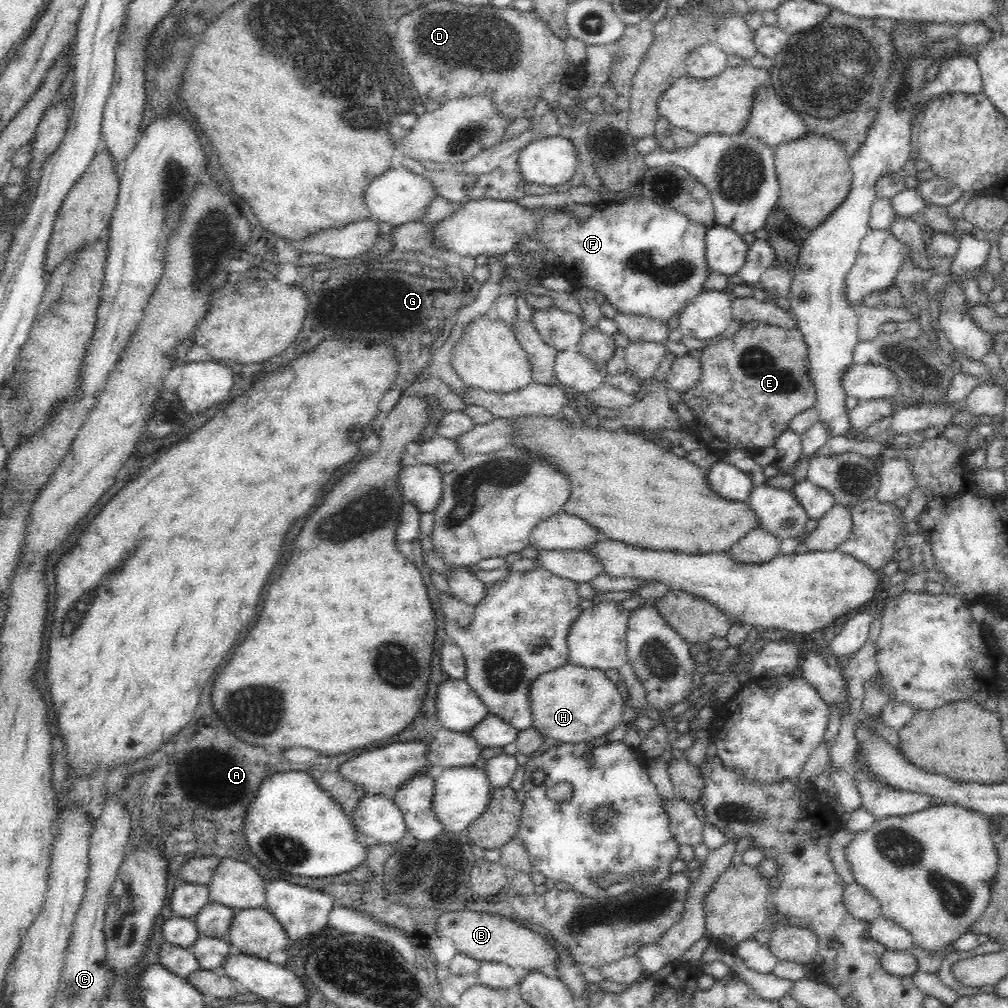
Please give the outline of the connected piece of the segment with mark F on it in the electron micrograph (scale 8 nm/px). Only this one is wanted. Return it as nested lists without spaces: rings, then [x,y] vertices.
[[[641,195],[632,200],[622,200],[605,208],[597,208],[585,222],[580,222],[574,215],[557,211],[556,208],[542,206],[539,210],[539,232],[533,240],[542,243],[544,249],[550,249],[556,256],[558,266],[568,264],[583,278],[587,286],[602,293],[606,302],[612,304],[619,313],[649,316],[650,319],[666,323],[674,314],[682,313],[688,304],[703,292],[704,280],[710,269],[707,268],[707,257],[704,243],[707,228],[702,224],[690,221],[684,213],[657,204]]]

